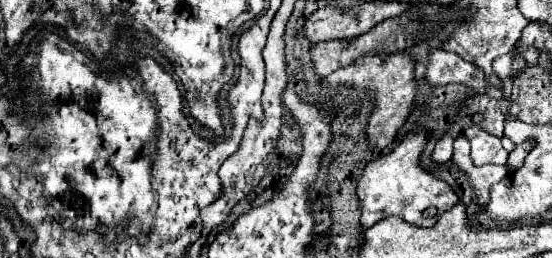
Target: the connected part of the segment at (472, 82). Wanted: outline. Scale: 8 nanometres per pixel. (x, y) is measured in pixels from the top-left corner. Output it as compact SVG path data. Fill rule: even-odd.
M433 50L427 64L427 80L431 84L465 84L477 90L477 94L487 94L487 80L483 68L465 62L453 52Z

